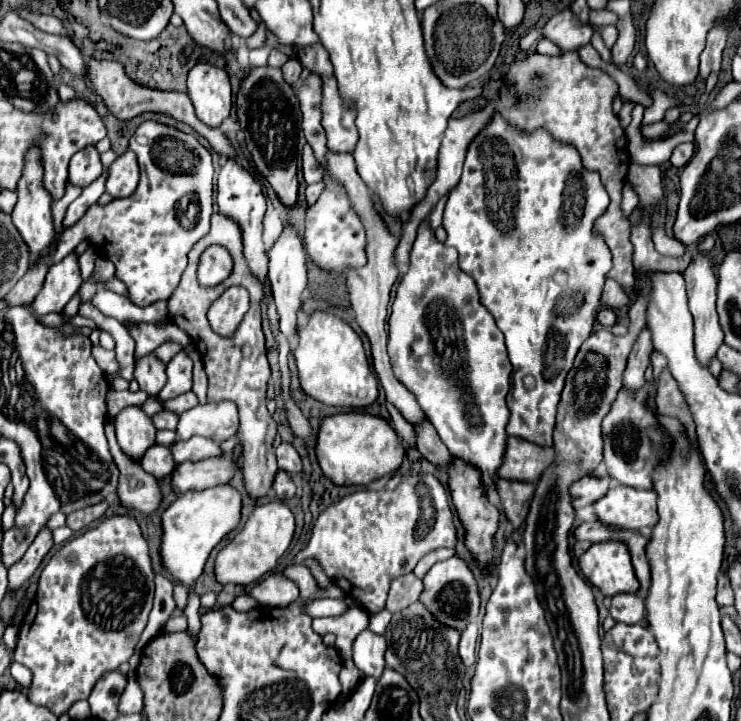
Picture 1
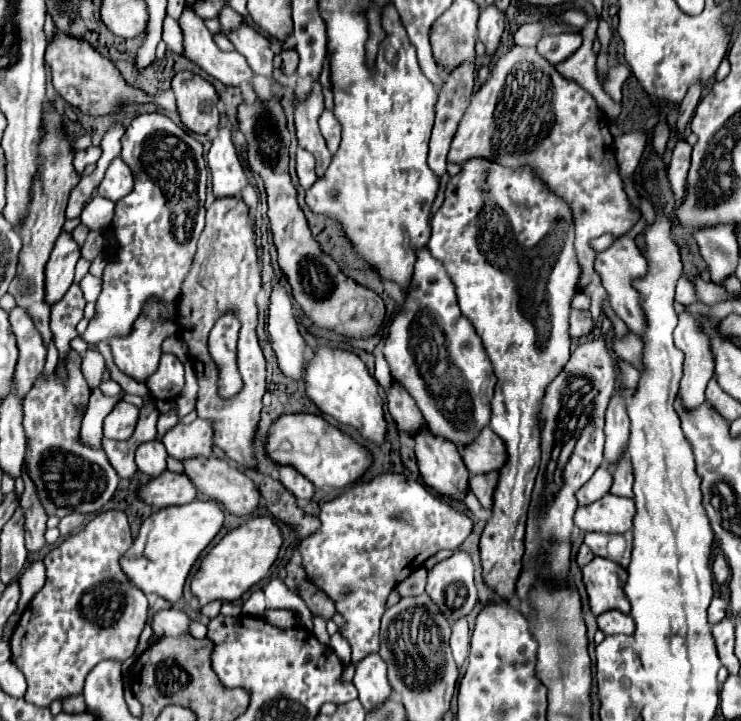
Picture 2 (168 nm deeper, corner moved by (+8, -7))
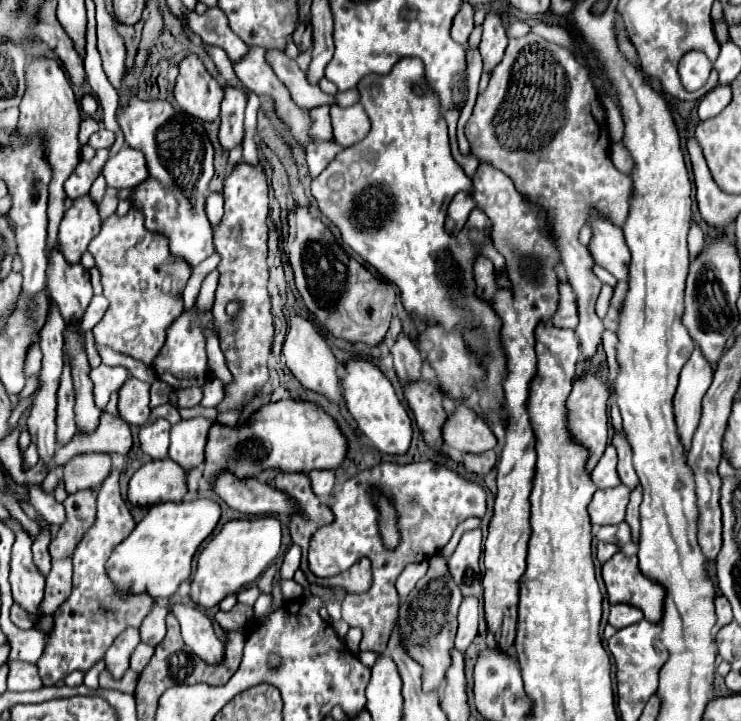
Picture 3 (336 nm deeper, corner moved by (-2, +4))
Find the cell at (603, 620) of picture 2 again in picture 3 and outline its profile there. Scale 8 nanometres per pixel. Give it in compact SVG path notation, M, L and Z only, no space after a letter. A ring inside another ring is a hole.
M618 603L618 605L612 605L610 607L610 617L608 617L608 623L614 625L616 629L622 629L622 627L628 627L632 623L638 623L644 615L640 613L640 609L628 605L628 603Z

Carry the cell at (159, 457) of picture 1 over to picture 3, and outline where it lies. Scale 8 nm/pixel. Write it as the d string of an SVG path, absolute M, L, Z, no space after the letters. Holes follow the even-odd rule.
M158 419L152 425L140 427L140 449L150 455L152 459L166 459L168 457L168 435L170 435L170 423L164 419Z

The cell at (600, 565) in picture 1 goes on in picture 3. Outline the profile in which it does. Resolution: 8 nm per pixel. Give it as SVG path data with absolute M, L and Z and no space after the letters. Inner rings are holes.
M618 551L614 557L610 557L604 565L602 565L602 579L606 583L608 589L608 599L610 603L630 603L638 609L642 609L644 617L652 623L656 623L662 617L662 601L664 601L664 589L660 585L656 585L654 581L646 579L640 569L638 569L638 557L632 555L624 555L622 551Z

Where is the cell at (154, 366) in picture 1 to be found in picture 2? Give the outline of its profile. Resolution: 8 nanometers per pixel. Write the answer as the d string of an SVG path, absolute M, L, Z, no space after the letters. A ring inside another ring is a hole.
M146 300L146 308L142 308L142 316L138 316L138 320L134 322L134 332L130 332L130 336L120 336L118 340L108 340L106 344L110 346L114 364L128 376L144 382L156 368L160 362L160 346L164 342L166 336L176 332L176 324L162 320L162 324L158 324L158 320L154 320L154 316L158 316L158 302L160 300Z

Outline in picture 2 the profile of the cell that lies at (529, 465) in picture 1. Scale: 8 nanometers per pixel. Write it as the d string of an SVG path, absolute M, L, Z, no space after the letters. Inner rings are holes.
M488 426L478 434L478 440L474 440L474 444L460 448L460 454L470 476L500 470L506 462L504 442Z

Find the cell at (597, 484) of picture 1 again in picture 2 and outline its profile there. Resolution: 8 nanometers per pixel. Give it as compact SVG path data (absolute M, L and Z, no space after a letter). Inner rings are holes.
M602 464L594 472L594 476L576 492L578 504L586 506L586 504L596 502L598 498L602 498L602 496L606 496L610 492L610 486L612 486L612 472L606 468L606 464Z

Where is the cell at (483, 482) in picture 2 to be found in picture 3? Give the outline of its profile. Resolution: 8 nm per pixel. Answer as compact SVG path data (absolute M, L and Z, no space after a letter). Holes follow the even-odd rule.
M488 451L488 453L482 453L482 455L464 455L464 467L470 471L470 473L476 473L476 475L488 475L496 465L496 453L494 451Z

